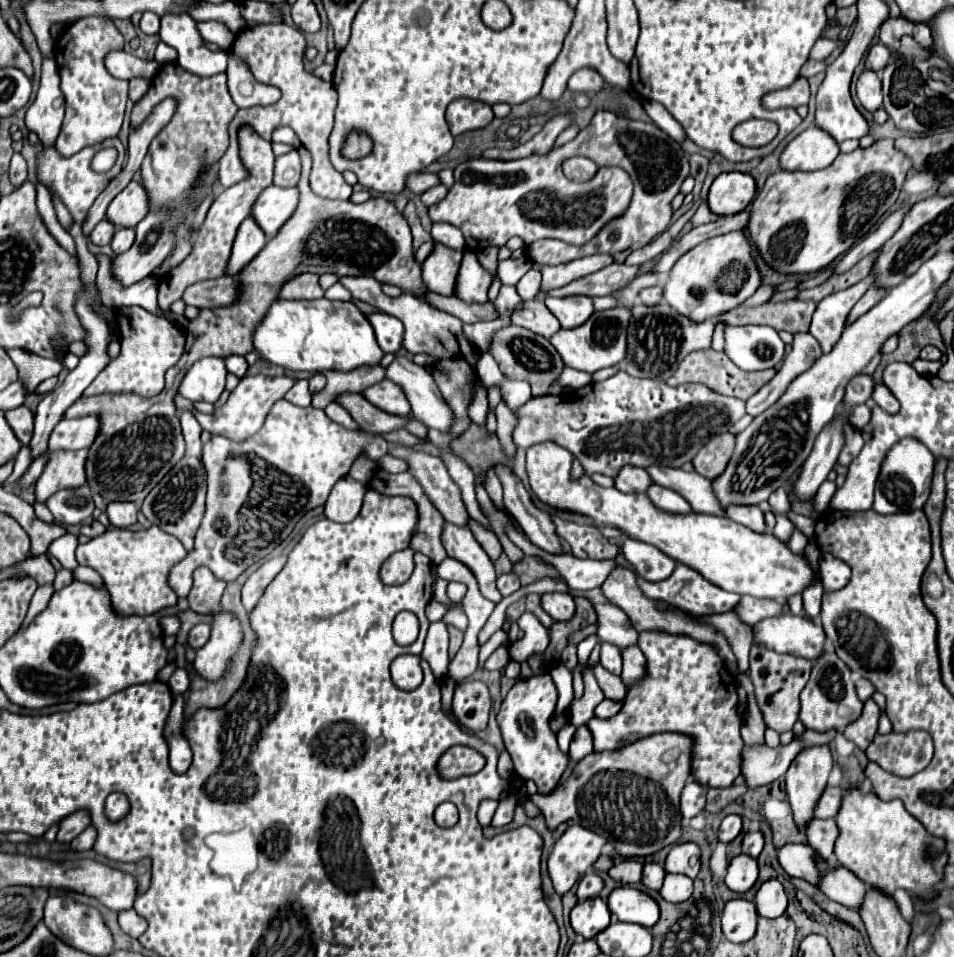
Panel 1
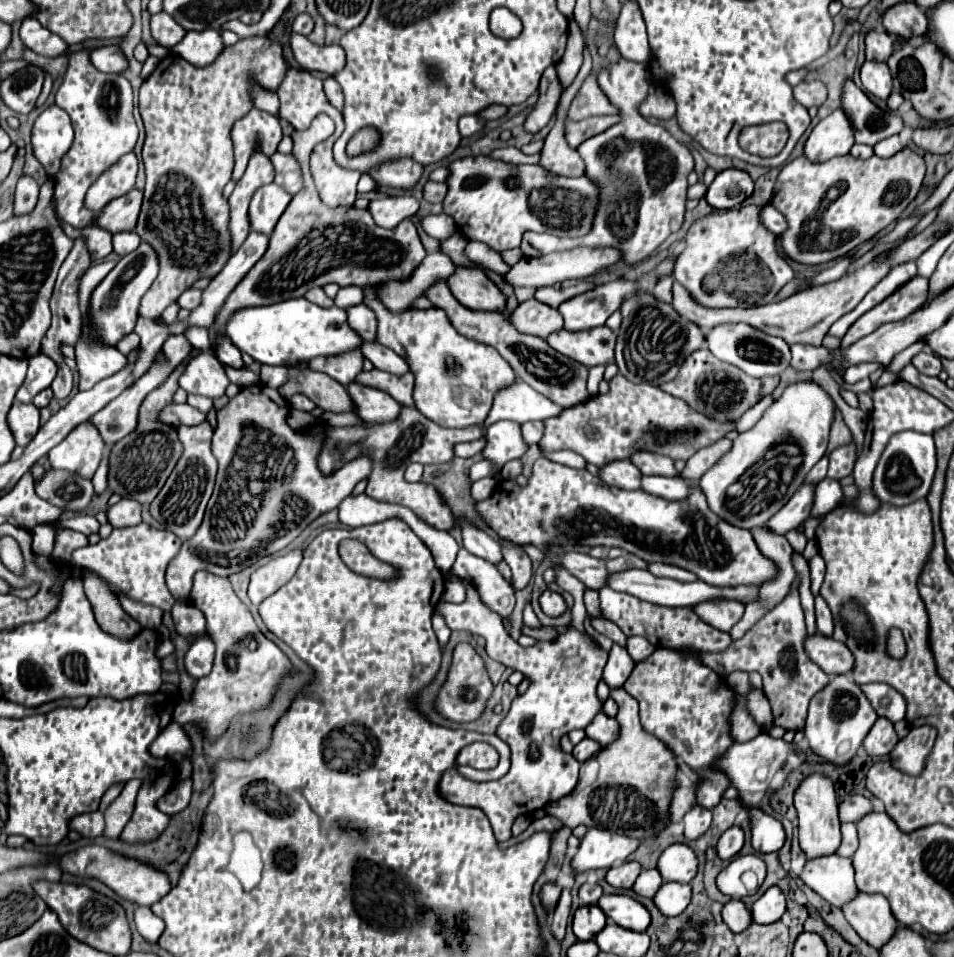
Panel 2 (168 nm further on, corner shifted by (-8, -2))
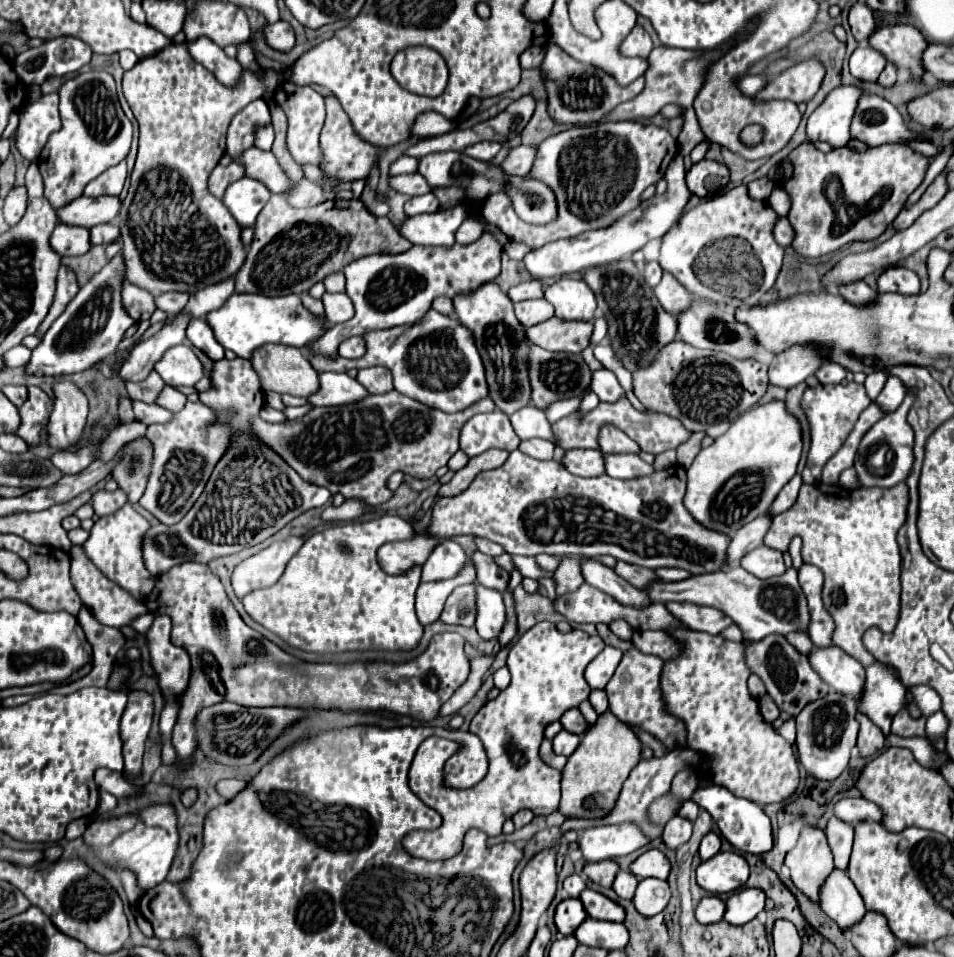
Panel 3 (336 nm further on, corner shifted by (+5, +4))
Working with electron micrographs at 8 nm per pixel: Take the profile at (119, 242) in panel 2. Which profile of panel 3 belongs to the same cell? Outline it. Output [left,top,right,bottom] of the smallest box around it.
[89,224,119,246]

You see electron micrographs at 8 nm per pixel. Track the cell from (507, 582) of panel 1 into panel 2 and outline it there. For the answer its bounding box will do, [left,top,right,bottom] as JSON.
[502,548,532,590]

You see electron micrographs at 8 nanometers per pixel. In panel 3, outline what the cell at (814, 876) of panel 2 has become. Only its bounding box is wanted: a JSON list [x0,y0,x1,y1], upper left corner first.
[821,868,867,932]

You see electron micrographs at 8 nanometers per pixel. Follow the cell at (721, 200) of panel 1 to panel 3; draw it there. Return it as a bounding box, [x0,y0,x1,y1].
[687,160,729,198]

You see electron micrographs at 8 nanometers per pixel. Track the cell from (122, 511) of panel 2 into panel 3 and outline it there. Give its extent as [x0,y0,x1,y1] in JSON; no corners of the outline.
[91,488,127,516]

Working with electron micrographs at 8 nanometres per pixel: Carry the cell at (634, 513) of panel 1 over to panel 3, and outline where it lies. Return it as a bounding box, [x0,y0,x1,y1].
[377,450,729,576]

